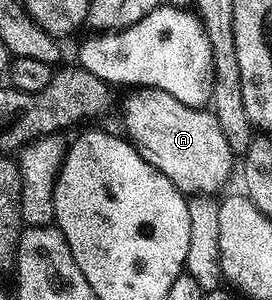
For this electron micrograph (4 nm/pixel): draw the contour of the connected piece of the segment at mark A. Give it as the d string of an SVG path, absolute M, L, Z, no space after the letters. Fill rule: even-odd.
M137 88L130 92L133 93L130 94L125 104L123 119L129 131L128 139L137 149L137 153L147 162L151 162L151 166L155 166L155 170L159 170L167 178L171 178L171 182L180 192L193 198L209 198L217 194L213 192L219 191L228 182L232 172L234 175L235 153L212 111L187 106L183 102L179 102L179 98L158 88Z

